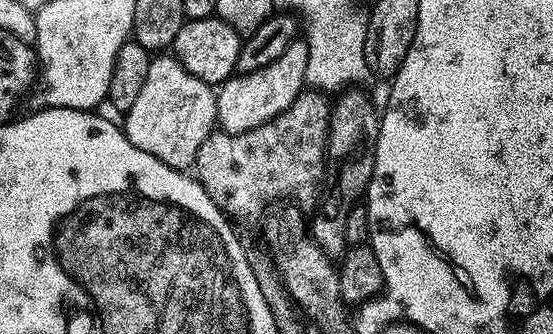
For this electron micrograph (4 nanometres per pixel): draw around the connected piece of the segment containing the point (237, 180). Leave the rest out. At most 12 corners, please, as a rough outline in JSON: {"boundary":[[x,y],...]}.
{"boundary":[[307,93],[236,135],[216,129],[194,178],[231,217],[314,200],[331,103]]}

